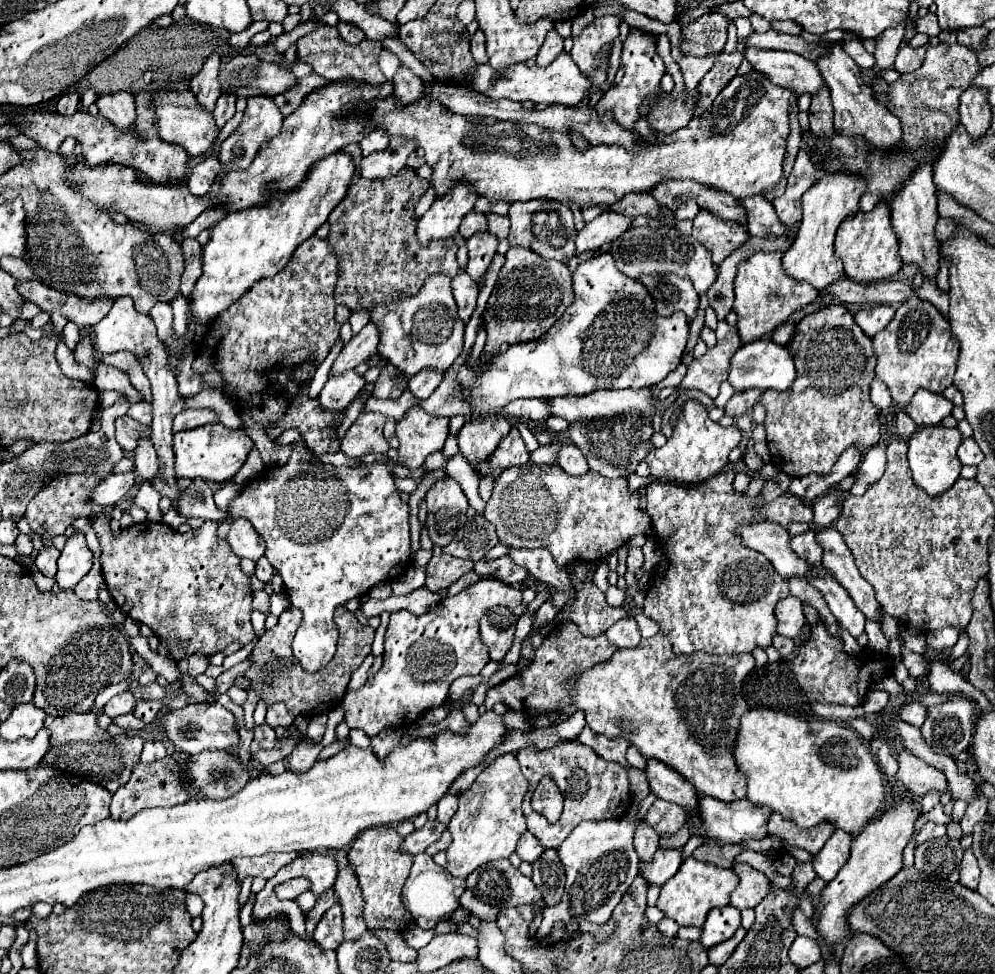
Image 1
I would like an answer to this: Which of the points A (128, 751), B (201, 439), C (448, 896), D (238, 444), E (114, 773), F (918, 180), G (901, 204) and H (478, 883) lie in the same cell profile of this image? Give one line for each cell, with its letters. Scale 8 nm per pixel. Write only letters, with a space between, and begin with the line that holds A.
A E
B D
C
F G
H

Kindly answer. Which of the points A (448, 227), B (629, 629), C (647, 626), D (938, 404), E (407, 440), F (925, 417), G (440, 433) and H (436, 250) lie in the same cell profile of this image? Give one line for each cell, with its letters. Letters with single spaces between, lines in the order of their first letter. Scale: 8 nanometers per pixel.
A
B
C
D F
E G
H

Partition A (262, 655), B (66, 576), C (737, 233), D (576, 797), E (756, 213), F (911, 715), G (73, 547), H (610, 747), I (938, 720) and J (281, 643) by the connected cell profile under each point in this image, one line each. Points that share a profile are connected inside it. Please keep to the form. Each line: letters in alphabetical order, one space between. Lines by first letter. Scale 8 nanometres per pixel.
A J
B G
C
D
E
F
H
I

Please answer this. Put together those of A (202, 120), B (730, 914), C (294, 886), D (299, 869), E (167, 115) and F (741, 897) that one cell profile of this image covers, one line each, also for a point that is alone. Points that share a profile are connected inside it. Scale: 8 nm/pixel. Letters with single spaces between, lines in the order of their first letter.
A E
B
C
D
F

